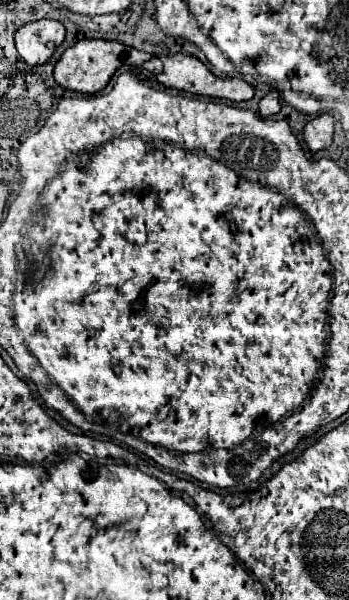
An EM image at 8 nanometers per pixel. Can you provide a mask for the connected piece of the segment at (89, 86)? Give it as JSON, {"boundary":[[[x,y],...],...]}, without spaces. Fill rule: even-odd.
{"boundary":[[[79,40],[75,46],[67,48],[63,52],[63,56],[59,58],[59,62],[53,68],[53,76],[57,80],[59,86],[75,90],[75,92],[85,92],[85,94],[95,94],[101,92],[111,76],[115,74],[115,70],[121,64],[127,64],[131,68],[141,68],[143,62],[147,62],[151,56],[145,52],[139,52],[135,48],[123,46],[121,42],[113,42],[113,40]]]}

